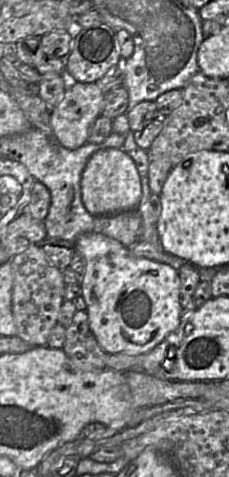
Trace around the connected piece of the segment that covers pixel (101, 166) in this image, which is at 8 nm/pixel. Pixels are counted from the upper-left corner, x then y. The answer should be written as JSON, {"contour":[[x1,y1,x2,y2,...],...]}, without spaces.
{"contour":[[104,148,91,155,81,177,81,197,93,216,137,210,141,180,133,159,121,148]]}

